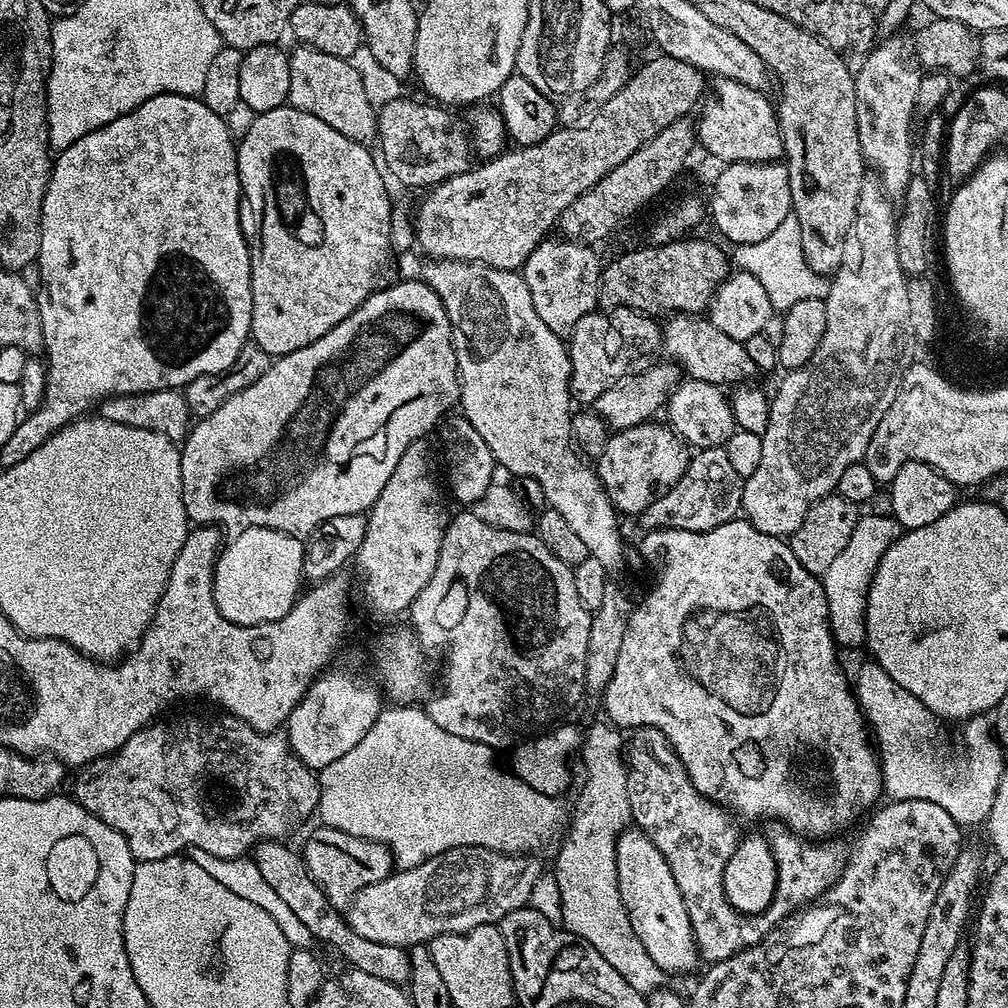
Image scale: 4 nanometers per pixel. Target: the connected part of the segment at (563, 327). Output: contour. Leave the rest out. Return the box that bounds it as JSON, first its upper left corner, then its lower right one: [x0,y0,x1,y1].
[522,238,602,338]

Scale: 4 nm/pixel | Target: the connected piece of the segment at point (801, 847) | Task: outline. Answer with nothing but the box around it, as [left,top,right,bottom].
[626,726,846,965]

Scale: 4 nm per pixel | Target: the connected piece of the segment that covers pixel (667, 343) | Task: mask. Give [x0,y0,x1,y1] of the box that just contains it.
[662,314,757,386]

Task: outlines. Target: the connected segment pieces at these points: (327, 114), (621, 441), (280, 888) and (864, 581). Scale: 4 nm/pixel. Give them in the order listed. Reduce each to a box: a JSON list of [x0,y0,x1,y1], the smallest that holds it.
[[288,47,377,146],[595,422,689,514],[252,840,409,985],[822,515,900,649]]

